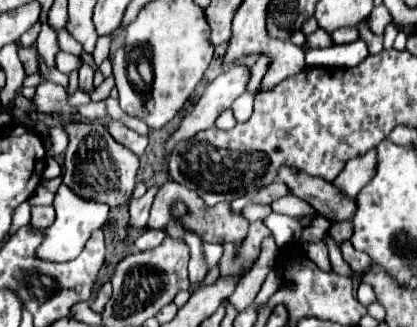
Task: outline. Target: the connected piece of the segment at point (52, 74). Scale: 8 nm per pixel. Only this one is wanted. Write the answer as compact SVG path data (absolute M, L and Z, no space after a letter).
M40 53L37 54L37 57L40 65L39 74L43 75L45 80L52 81L64 87L68 86L69 75L61 73L57 68L48 68Z

